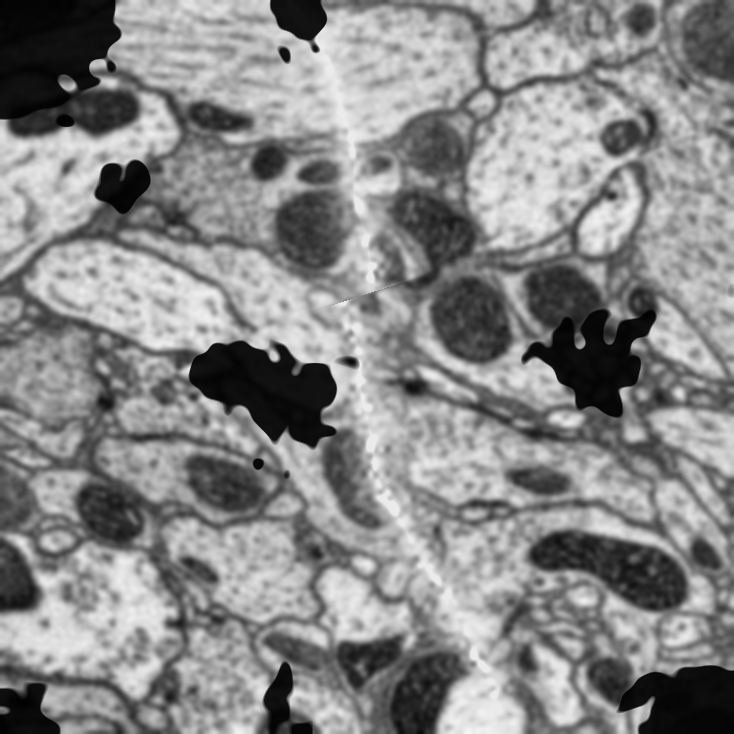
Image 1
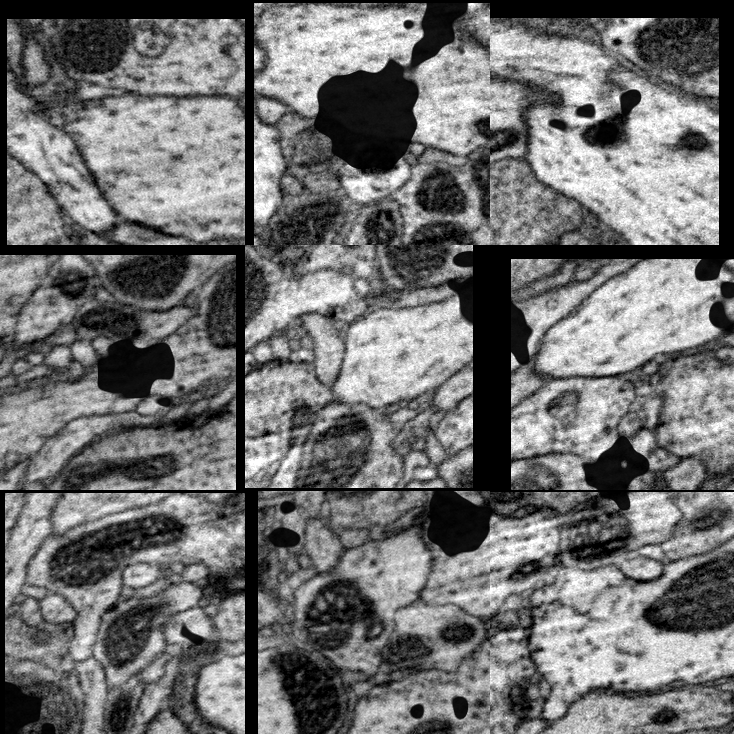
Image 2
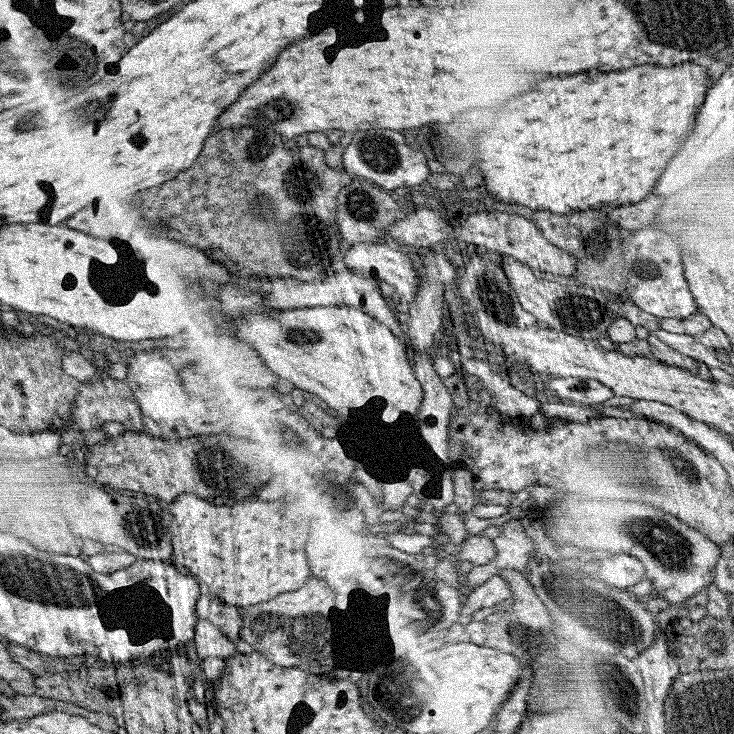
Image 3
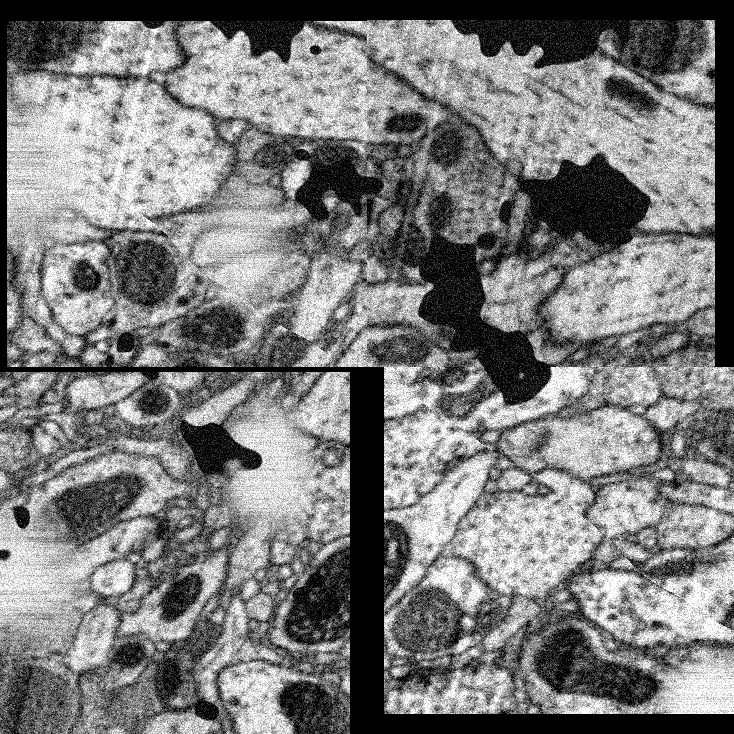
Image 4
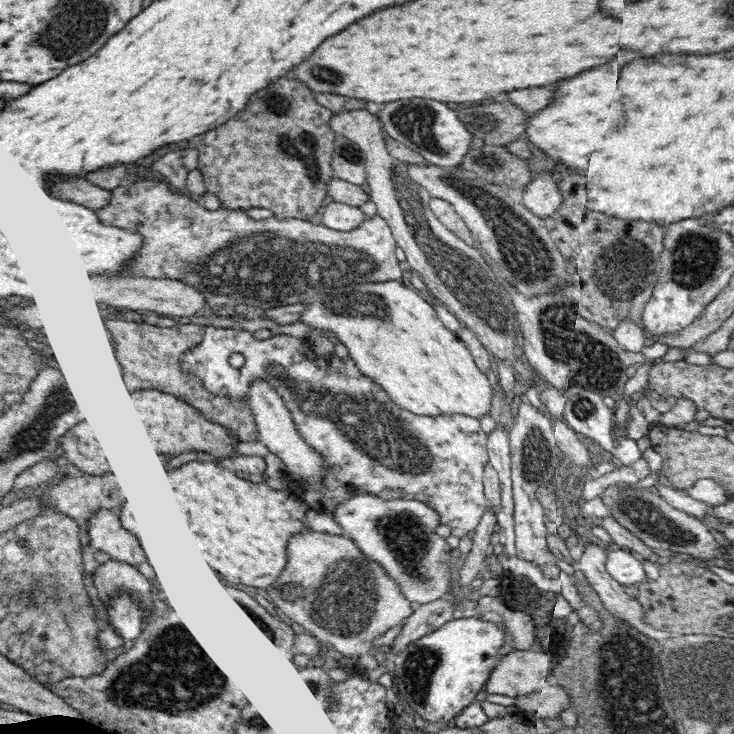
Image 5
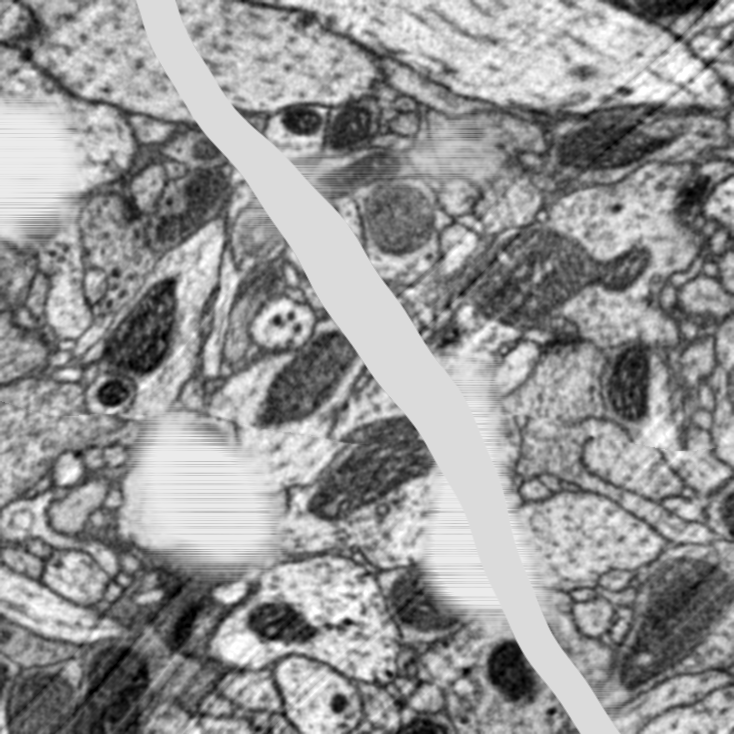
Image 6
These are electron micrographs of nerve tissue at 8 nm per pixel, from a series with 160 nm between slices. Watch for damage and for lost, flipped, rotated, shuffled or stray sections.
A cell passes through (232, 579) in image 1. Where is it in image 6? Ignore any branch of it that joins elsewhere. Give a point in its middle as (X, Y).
(562, 546)

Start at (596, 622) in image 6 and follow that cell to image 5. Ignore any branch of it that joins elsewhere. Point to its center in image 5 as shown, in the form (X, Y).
(114, 576)

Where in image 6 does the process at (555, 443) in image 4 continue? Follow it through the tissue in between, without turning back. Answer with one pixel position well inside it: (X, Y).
(632, 461)

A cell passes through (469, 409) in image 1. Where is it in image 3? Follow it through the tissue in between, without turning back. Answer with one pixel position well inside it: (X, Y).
(636, 456)

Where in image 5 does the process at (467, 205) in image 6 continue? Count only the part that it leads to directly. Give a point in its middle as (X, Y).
(342, 192)

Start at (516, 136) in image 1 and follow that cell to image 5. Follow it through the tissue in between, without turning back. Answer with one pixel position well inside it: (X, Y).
(670, 136)

